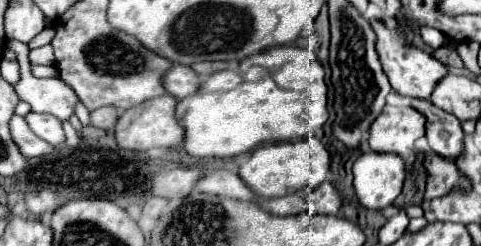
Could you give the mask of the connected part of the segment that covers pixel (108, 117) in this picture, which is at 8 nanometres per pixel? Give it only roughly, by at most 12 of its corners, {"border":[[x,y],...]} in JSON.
{"border":[[101,107],[91,113],[91,125],[113,129],[117,107]]}

